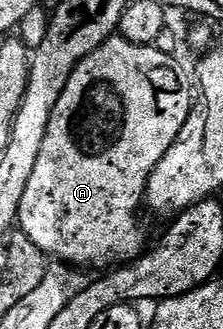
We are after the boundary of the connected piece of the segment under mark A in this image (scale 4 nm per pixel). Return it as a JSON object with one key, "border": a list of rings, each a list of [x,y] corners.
{"border":[[[111,37],[104,45],[100,45],[100,49],[96,49],[96,53],[92,53],[88,57],[84,57],[84,61],[72,73],[72,77],[68,77],[68,85],[64,85],[64,93],[60,93],[60,101],[56,101],[56,109],[52,113],[52,121],[48,121],[48,137],[44,137],[44,146],[40,149],[40,158],[36,160],[36,169],[32,173],[32,177],[28,180],[28,189],[24,189],[24,201],[20,201],[20,213],[18,214],[17,226],[20,228],[21,234],[26,235],[34,244],[42,250],[48,257],[56,258],[66,265],[73,265],[79,269],[91,269],[90,267],[102,267],[98,269],[106,269],[111,265],[125,265],[138,258],[147,250],[146,235],[138,228],[138,206],[141,208],[144,203],[144,196],[146,193],[146,182],[150,180],[150,174],[156,169],[156,165],[164,157],[164,153],[168,153],[168,149],[176,141],[176,137],[180,133],[180,129],[188,121],[190,116],[190,109],[192,106],[192,79],[186,76],[186,71],[177,63],[176,60],[170,59],[166,63],[164,56],[158,52],[157,46],[151,45],[145,47],[144,45],[132,45],[127,39],[121,37]]]}

